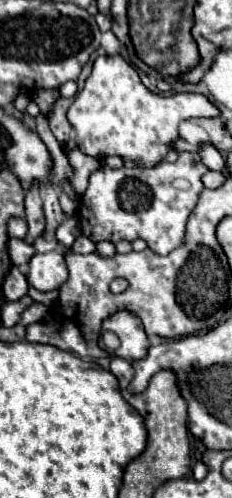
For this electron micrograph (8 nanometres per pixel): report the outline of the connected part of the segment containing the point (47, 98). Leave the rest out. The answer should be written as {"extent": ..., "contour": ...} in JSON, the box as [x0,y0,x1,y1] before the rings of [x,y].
{"extent":[33,89,59,113],"contour":[[[39,89],[39,91],[35,91],[33,101],[37,101],[37,105],[41,107],[41,113],[49,113],[49,109],[57,97],[59,97],[57,89]]]}

